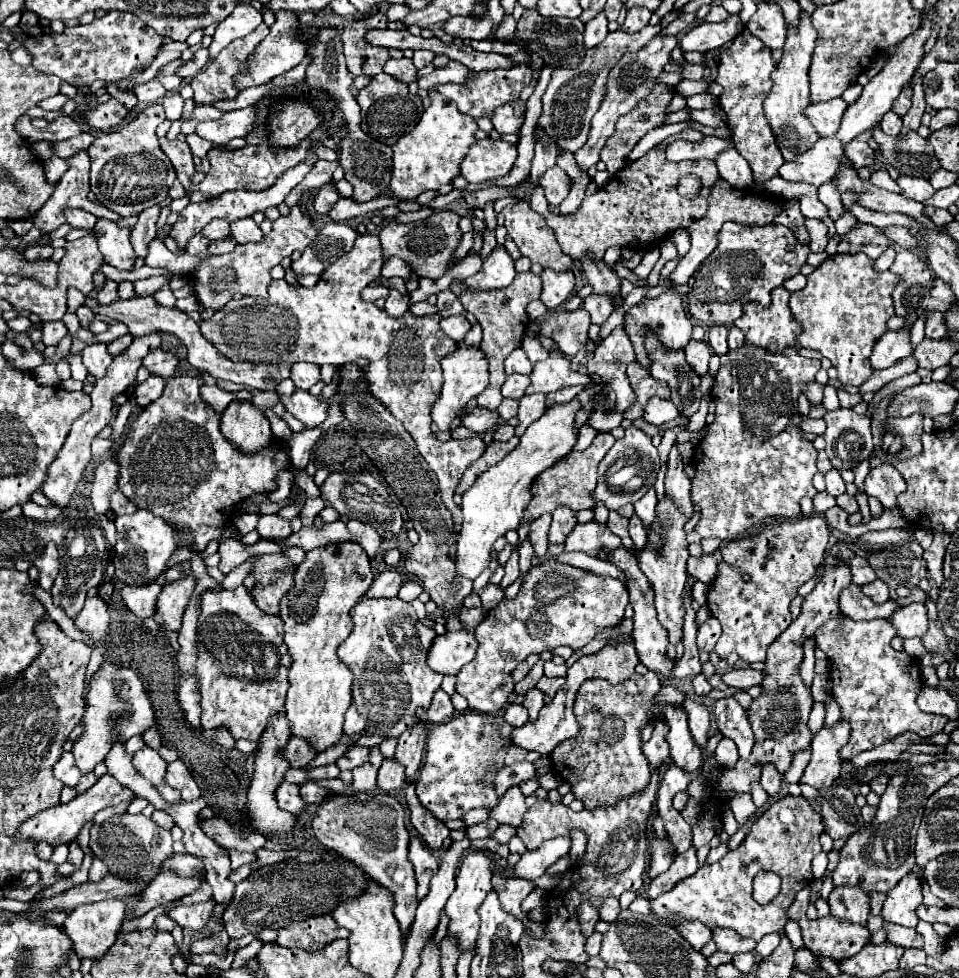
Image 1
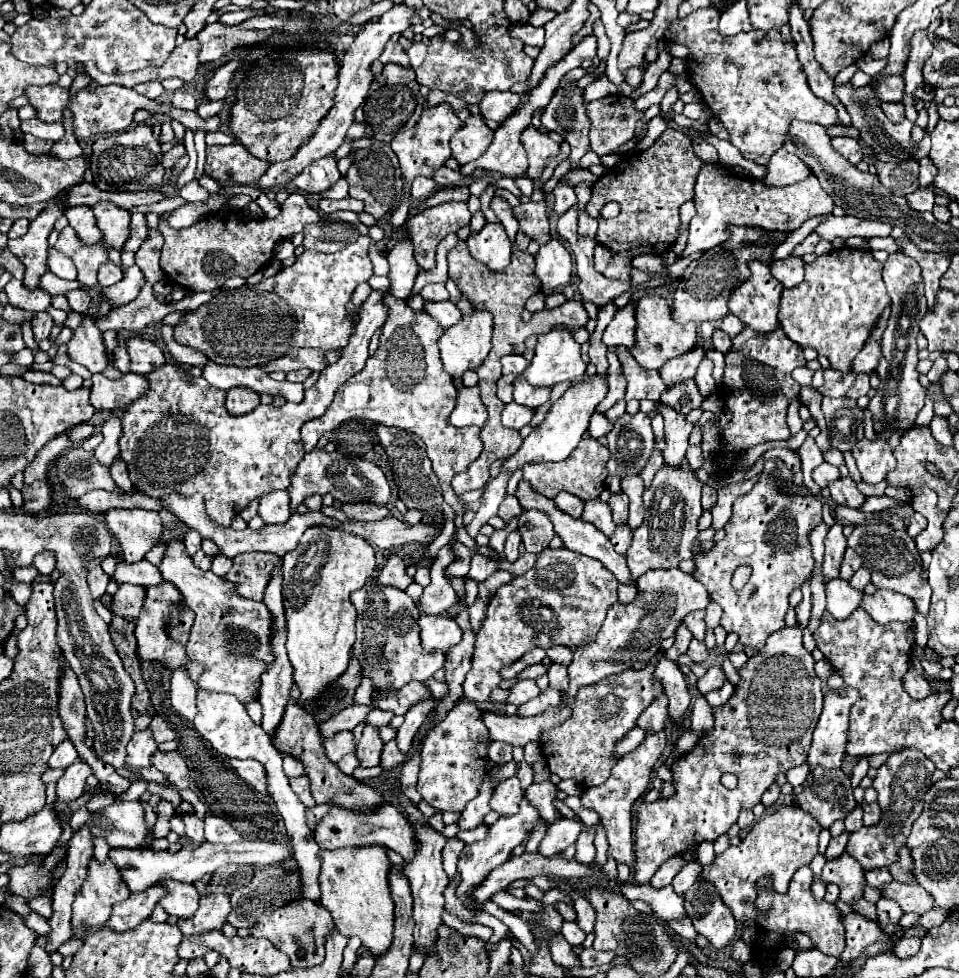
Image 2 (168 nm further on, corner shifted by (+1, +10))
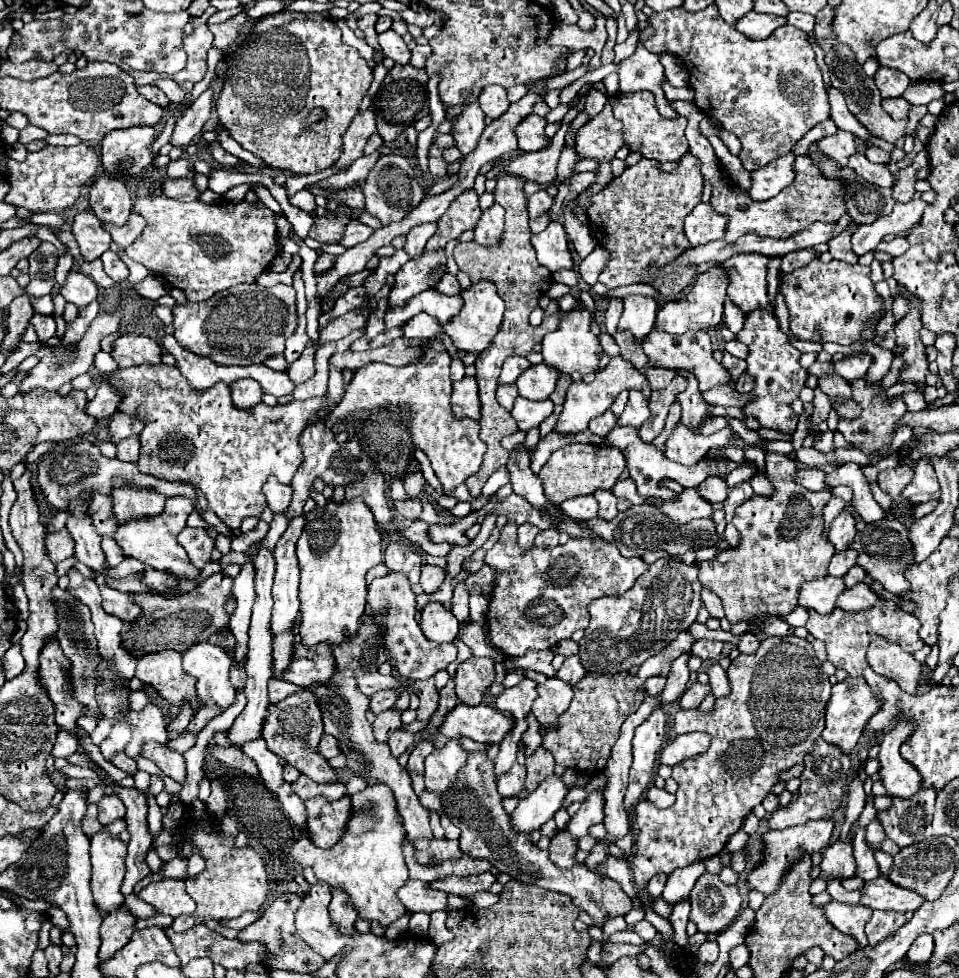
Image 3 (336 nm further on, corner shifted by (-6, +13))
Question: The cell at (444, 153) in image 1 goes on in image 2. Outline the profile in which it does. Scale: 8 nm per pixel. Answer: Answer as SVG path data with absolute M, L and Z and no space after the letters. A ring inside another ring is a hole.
M440 104L434 108L426 108L422 112L420 122L412 130L400 130L394 140L390 142L394 154L400 160L400 168L406 182L412 182L416 176L432 176L432 172L452 156L450 154L450 138L454 132L460 130L460 120L456 118L454 110L448 104Z

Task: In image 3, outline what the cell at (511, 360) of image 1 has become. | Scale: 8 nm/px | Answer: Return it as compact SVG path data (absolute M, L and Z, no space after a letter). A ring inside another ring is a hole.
M517 355L507 357L507 361L503 363L503 369L501 369L501 375L499 375L499 383L515 383L515 379L529 367L531 367L531 363L525 357L517 357Z

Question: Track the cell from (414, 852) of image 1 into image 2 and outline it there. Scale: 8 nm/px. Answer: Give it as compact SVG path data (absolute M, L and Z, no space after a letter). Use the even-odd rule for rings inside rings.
M380 804L374 812L352 812L344 808L330 808L330 812L318 820L314 830L316 842L322 850L334 850L344 846L370 846L370 844L382 844L394 852L398 852L404 860L410 860L416 852L416 840L412 826L404 818L404 814L390 804Z

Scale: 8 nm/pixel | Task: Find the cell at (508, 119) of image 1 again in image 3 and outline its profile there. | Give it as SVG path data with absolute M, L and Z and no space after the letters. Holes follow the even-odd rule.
M487 85L481 95L479 95L479 105L483 109L483 113L491 119L497 119L501 113L507 111L507 107L511 105L507 99L507 93L503 87L499 85Z

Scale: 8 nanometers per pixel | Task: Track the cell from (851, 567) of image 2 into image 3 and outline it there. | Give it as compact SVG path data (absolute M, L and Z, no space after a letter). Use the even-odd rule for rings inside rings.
M853 549L835 553L835 557L831 559L831 565L829 565L829 575L833 575L833 577L843 577L855 563L857 563L857 555L855 555Z

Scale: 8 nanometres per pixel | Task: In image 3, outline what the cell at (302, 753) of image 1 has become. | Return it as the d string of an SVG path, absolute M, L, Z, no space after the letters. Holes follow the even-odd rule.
M379 691L379 693L375 693L371 697L369 711L375 713L375 715L381 713L381 711L387 711L387 709L391 709L395 705L397 697L399 697L399 693L395 693L395 691Z

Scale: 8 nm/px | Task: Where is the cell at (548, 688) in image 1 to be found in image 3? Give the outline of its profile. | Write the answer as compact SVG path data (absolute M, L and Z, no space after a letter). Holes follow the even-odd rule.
M573 655L573 657L567 657L565 663L561 665L561 669L557 671L557 677L561 681L567 681L569 685L575 685L587 671L583 669L583 665L579 663L579 655Z

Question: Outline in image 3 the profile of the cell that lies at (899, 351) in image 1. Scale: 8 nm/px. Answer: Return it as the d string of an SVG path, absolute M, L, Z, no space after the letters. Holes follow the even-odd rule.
M857 355L857 357L851 357L851 359L843 359L843 361L837 361L835 363L835 373L845 377L845 381L855 381L859 377L865 377L867 369L871 367L873 363L873 357L871 355Z

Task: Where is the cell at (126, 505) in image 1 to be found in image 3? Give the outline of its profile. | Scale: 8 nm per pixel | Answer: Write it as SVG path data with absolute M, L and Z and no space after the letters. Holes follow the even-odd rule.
M133 435L129 439L123 439L117 445L117 459L119 461L127 461L127 463L137 463L139 457L139 437Z

